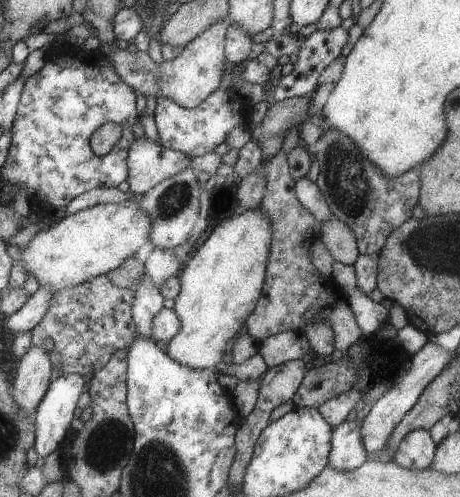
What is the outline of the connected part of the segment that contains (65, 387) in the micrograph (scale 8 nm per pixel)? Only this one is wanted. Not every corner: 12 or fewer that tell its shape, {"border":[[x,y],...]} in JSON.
{"border":[[61,373],[34,415],[35,452],[45,458],[70,431],[87,379]]}

